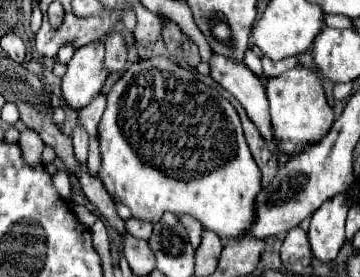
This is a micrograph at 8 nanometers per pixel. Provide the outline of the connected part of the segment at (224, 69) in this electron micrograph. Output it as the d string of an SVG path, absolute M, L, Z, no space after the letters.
M215 52L211 54L209 66L211 66L211 78L219 82L229 94L233 94L243 104L243 108L247 110L247 116L255 122L261 136L267 140L269 150L275 152L263 80L255 76L245 64L235 62L227 56L219 56Z

